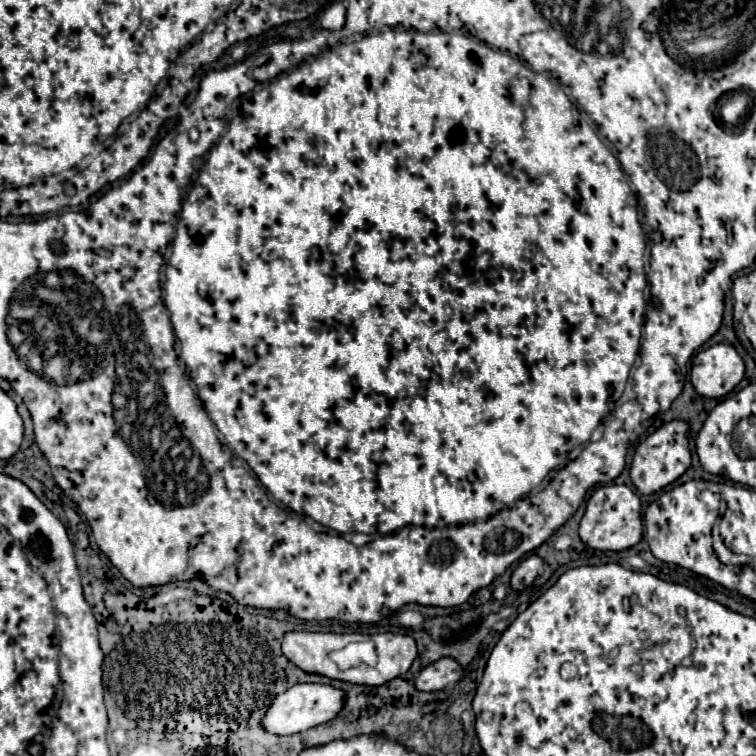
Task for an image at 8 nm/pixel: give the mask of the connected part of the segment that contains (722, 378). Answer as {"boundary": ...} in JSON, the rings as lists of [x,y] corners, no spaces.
{"boundary":[[[714,344],[692,358],[690,380],[704,398],[730,394],[744,378],[744,362],[730,344]]]}

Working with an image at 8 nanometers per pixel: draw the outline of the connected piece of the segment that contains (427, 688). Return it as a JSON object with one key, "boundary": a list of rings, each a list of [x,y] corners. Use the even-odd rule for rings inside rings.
{"boundary":[[[440,658],[428,664],[416,678],[416,688],[424,692],[440,692],[462,678],[464,670],[454,658]]]}

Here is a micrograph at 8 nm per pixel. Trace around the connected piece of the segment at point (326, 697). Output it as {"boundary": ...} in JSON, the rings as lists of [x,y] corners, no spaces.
{"boundary":[[[296,684],[286,692],[282,692],[280,696],[276,696],[276,700],[272,702],[272,706],[264,716],[264,728],[280,736],[306,732],[308,728],[334,720],[344,708],[344,704],[346,704],[346,692],[340,688],[334,688],[330,684]]]}

